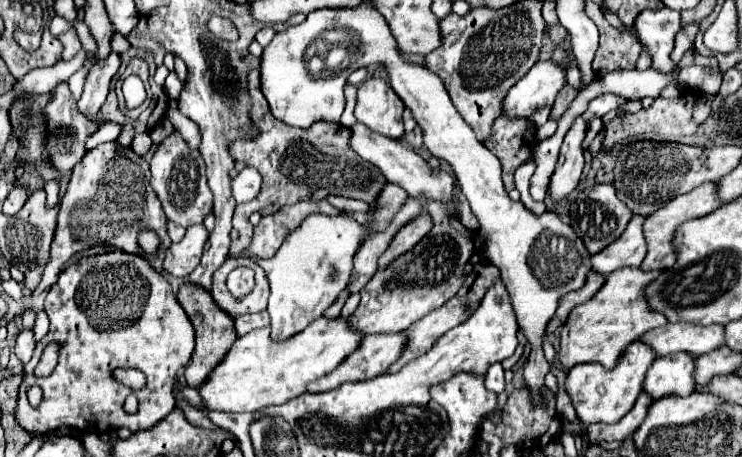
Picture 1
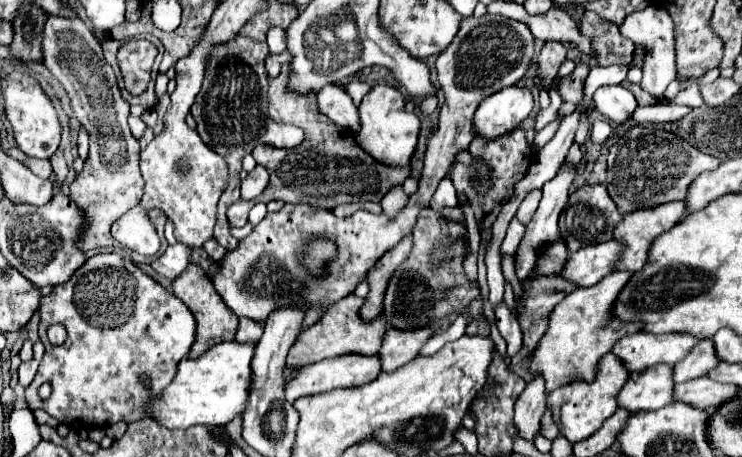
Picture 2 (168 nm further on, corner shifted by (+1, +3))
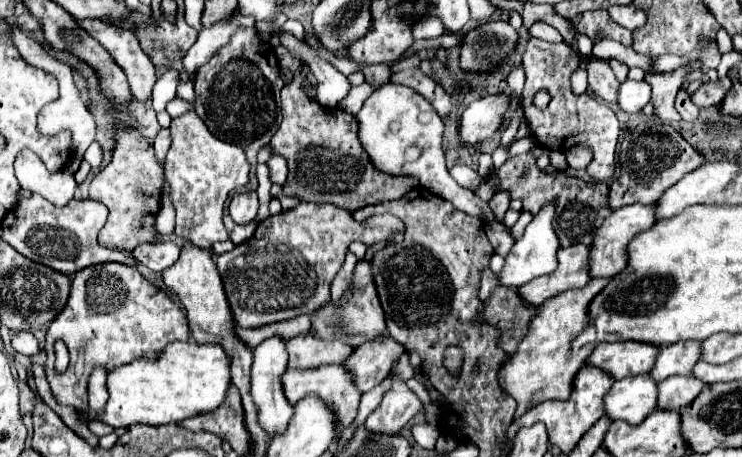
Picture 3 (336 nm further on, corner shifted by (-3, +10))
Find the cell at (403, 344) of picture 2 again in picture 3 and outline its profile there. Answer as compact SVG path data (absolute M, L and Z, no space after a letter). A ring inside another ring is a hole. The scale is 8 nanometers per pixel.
M381 335L375 337L373 341L359 345L353 351L353 357L349 357L349 361L345 363L345 367L349 369L349 373L353 373L357 387L365 393L379 385L389 375L393 363L405 351L407 349L391 335Z

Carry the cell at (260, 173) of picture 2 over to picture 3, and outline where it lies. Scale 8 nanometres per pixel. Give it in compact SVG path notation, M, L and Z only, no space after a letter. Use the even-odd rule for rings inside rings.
M273 155L273 157L267 161L267 167L269 167L269 179L271 179L271 183L283 185L283 181L285 181L285 177L287 177L287 165L285 165L285 159Z

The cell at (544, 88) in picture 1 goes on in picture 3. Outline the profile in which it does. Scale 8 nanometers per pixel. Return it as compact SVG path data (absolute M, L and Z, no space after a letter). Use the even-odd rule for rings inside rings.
M505 93L499 95L485 95L463 111L461 117L461 141L465 145L475 145L479 141L489 139L495 131L501 129L505 113L509 107L509 97Z

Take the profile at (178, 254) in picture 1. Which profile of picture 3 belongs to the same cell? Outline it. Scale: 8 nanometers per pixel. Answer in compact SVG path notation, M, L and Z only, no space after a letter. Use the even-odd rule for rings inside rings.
M173 241L137 245L137 249L133 249L133 257L139 263L143 263L151 271L159 271L159 273L163 269L175 265L175 261L179 259L179 255L181 255L181 249Z

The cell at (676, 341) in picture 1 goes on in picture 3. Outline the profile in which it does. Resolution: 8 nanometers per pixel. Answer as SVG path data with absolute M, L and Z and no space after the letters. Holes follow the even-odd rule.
M617 341L617 343L599 343L587 363L593 363L615 379L649 373L659 355L657 345L641 341Z

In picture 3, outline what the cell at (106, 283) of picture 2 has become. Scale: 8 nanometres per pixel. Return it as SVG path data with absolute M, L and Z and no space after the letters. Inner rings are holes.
M103 263L103 265L91 265L85 267L81 271L77 271L71 279L71 293L69 299L63 307L63 311L51 321L49 329L47 329L47 343L45 343L45 351L47 351L47 365L45 365L45 375L47 381L51 385L53 397L57 399L59 405L69 405L75 407L77 411L85 413L87 411L87 381L89 375L93 373L95 367L103 367L107 373L111 373L113 369L127 365L129 361L135 361L139 357L149 357L149 359L157 359L159 353L173 341L187 341L191 335L189 331L189 323L185 317L183 307L171 299L165 291L157 289L155 285L151 285L135 265L127 265L127 263ZM55 339L63 339L67 343L67 349L71 353L71 361L69 367L63 375L57 375L53 371L53 363L55 363L55 351L53 351L53 343Z

